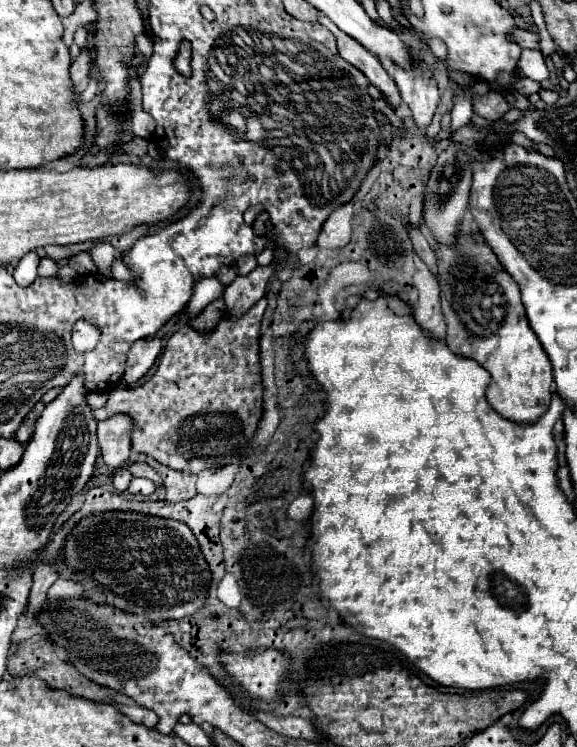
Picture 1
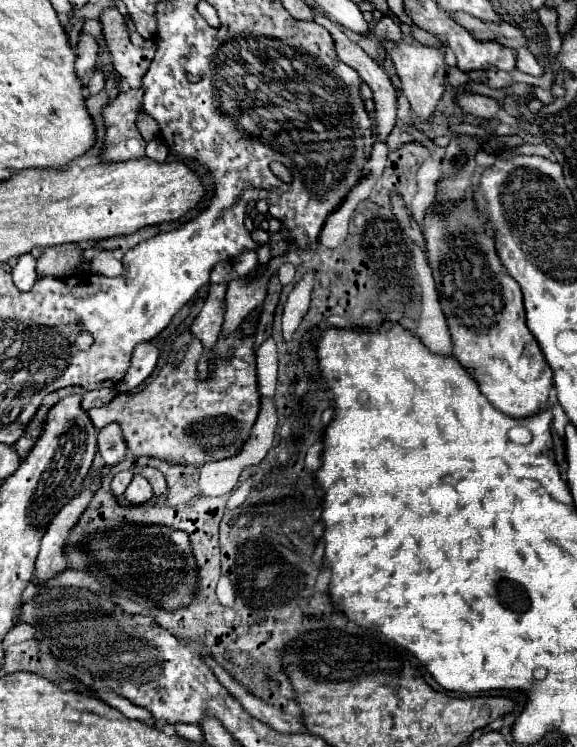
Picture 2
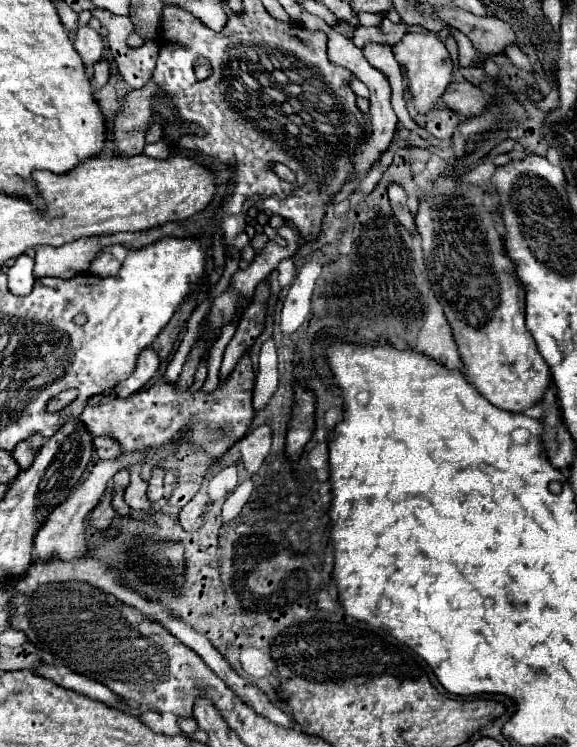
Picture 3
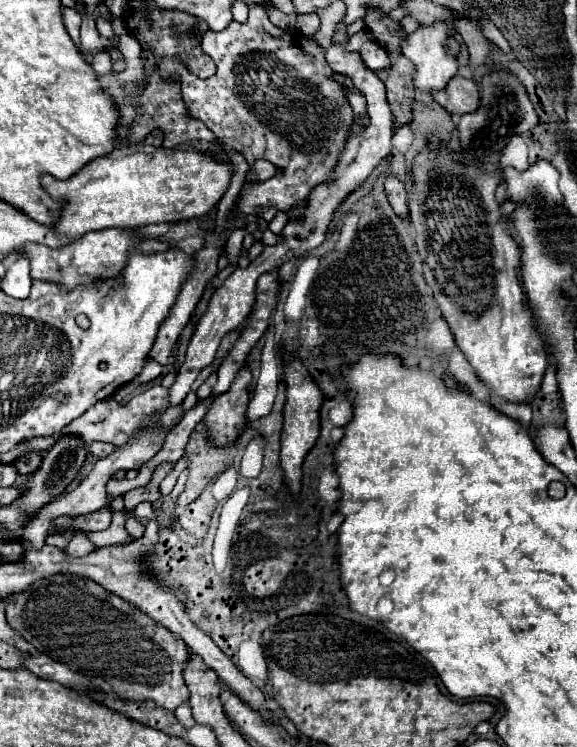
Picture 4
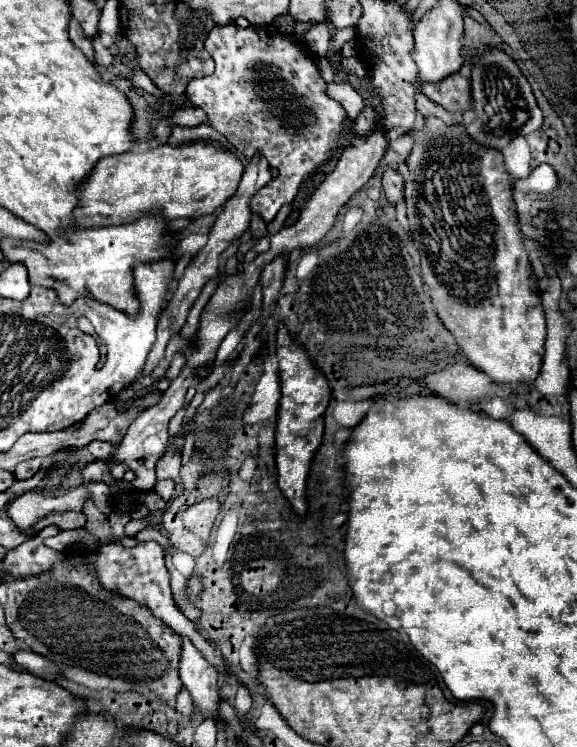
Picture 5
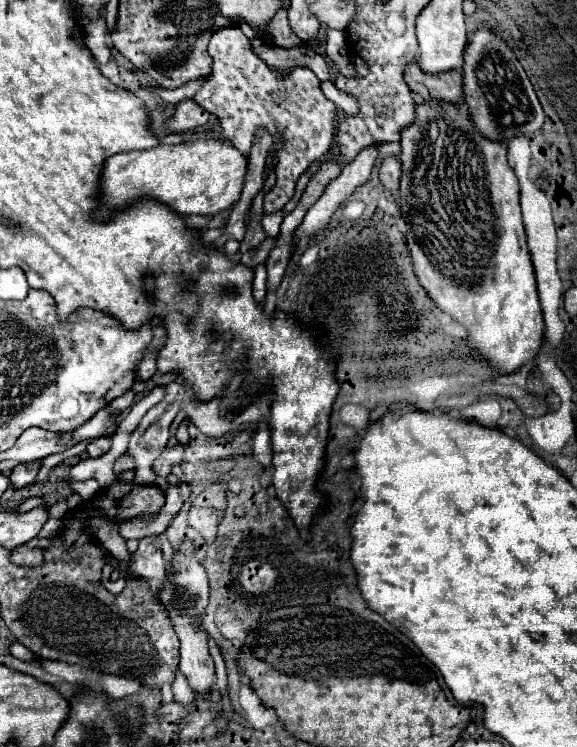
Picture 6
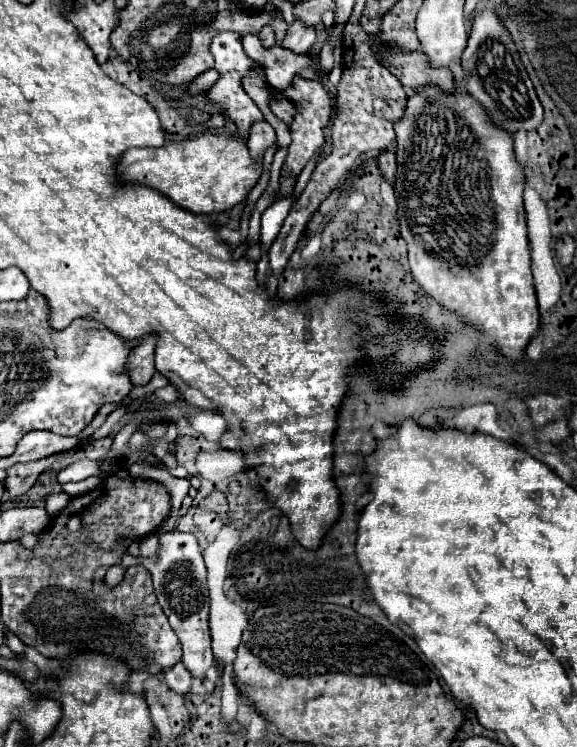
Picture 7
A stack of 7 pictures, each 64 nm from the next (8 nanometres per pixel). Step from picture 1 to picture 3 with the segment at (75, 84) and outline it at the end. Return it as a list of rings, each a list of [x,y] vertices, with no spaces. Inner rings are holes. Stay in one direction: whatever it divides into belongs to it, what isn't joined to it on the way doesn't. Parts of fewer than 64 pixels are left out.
[[[82,26],[76,32],[74,48],[76,48],[76,52],[80,54],[80,58],[84,62],[84,70],[90,74],[92,64],[104,54],[104,40],[90,26]]]

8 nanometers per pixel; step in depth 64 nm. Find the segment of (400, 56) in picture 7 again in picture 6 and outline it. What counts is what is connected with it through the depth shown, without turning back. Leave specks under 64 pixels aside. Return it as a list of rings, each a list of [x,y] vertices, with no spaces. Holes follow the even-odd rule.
[[[410,64],[404,72],[406,84],[410,90],[424,100],[438,100],[438,102],[448,102],[462,106],[464,104],[464,84],[462,84],[462,74],[452,70],[452,72],[442,72],[436,76],[424,74],[418,64]]]

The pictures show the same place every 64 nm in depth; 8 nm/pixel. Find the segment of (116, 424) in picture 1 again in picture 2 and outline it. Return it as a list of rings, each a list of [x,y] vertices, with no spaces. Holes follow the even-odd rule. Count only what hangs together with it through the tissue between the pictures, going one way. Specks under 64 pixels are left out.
[[[112,422],[98,430],[98,450],[108,466],[114,466],[126,458],[128,446],[118,422]]]

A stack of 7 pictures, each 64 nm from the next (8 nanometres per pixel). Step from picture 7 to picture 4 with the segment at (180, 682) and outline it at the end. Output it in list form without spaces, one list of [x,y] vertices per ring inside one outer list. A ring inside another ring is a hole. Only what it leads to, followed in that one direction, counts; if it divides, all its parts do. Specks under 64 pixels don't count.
[[[184,704],[184,706],[180,706],[176,712],[176,718],[178,718],[178,722],[188,730],[188,728],[192,728],[196,722],[194,722],[194,718],[192,718],[192,712],[190,712],[190,706],[188,704]]]

